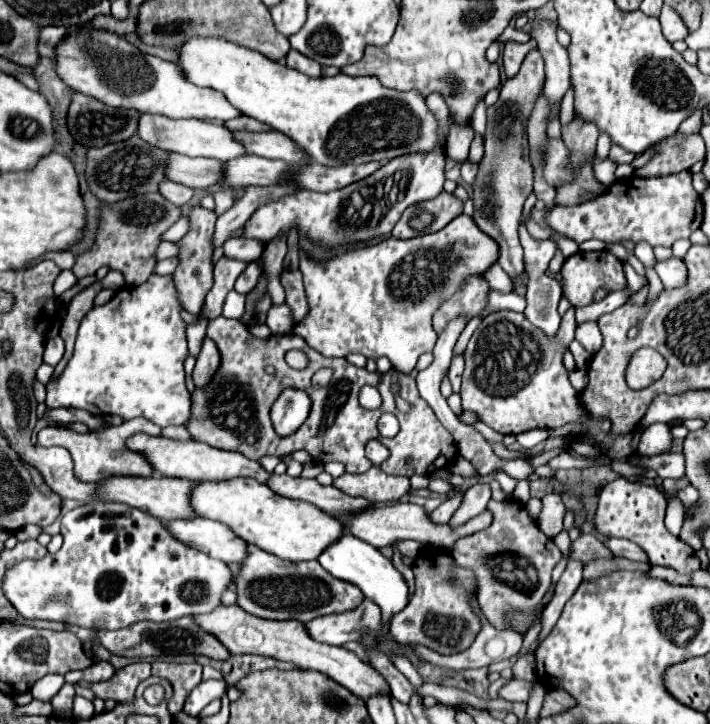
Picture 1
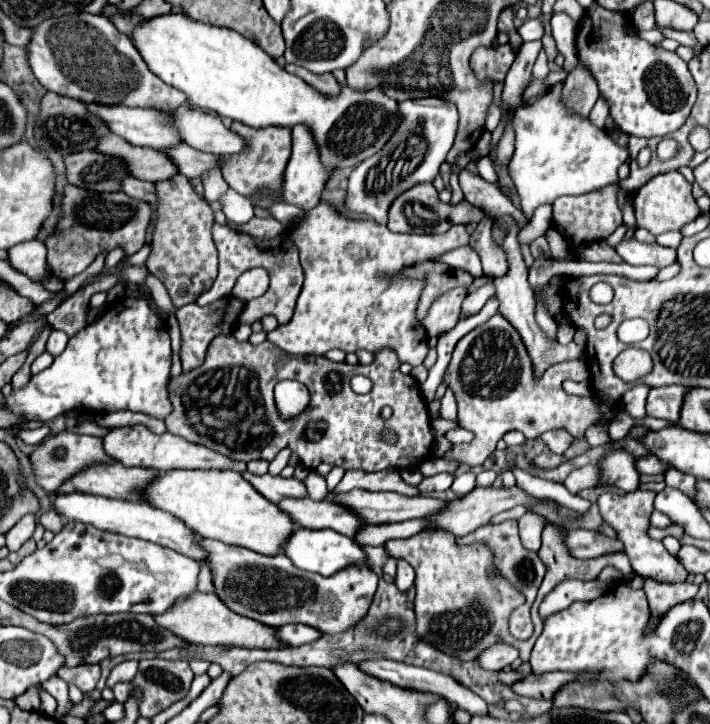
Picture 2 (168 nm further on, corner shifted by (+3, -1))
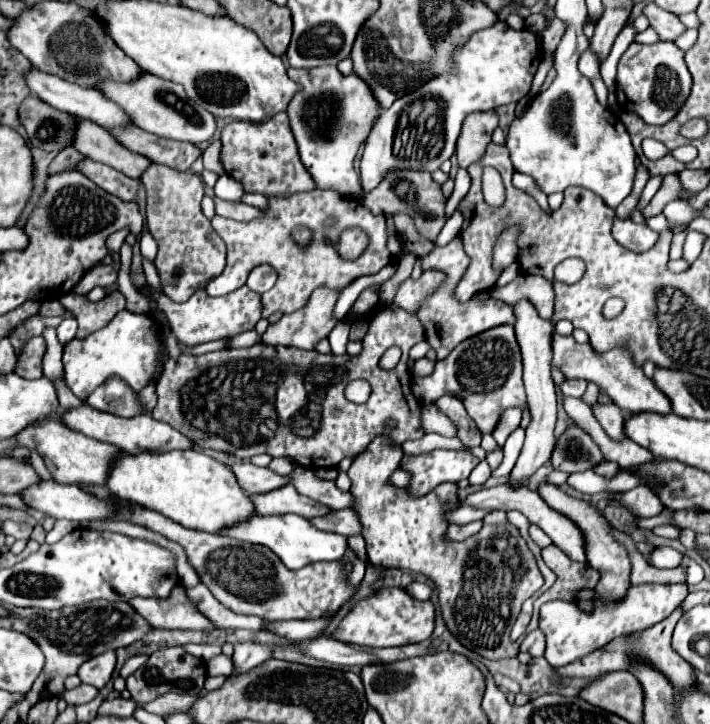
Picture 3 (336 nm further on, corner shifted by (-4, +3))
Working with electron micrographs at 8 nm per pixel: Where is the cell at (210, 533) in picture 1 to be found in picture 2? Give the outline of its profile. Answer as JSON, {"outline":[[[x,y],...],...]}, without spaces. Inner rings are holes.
{"outline":[[[71,492],[71,494],[55,494],[51,498],[51,504],[63,520],[77,520],[77,522],[91,524],[91,526],[107,530],[107,532],[117,532],[117,534],[123,534],[123,536],[149,540],[149,542],[155,542],[159,546],[167,546],[175,552],[181,552],[181,554],[185,554],[189,558],[195,558],[195,560],[205,558],[205,550],[199,548],[199,544],[197,544],[199,536],[195,532],[191,532],[185,524],[181,524],[181,520],[177,520],[169,512],[153,508],[147,502],[115,500],[115,498],[97,496],[97,494]]]}

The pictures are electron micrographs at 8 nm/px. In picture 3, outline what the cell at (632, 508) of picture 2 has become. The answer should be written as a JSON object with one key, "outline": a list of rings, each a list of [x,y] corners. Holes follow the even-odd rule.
{"outline":[[[658,546],[650,552],[650,564],[654,568],[676,568],[682,560],[682,554],[670,546]]]}

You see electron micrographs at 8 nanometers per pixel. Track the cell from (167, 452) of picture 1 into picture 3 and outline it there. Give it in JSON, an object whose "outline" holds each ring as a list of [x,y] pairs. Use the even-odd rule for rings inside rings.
{"outline":[[[82,404],[78,408],[68,410],[62,416],[62,420],[68,428],[82,432],[84,436],[96,438],[100,442],[114,444],[116,448],[120,448],[122,452],[128,452],[128,454],[140,454],[140,452],[162,454],[162,452],[170,452],[170,450],[192,450],[194,448],[194,442],[188,436],[184,436],[182,432],[176,432],[172,426],[168,426],[164,422],[156,422],[150,414],[140,414],[134,418],[120,418],[120,416],[112,416],[112,414],[88,408],[88,404]]]}

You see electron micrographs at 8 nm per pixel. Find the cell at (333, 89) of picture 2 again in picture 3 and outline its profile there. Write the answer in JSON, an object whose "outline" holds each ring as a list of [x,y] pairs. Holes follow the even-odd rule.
{"outline":[[[336,66],[310,70],[288,68],[288,76],[302,84],[302,90],[292,98],[288,116],[300,150],[300,160],[316,188],[334,190],[350,198],[362,198],[360,178],[358,172],[354,172],[352,162],[358,146],[366,140],[372,124],[382,112],[370,88],[356,74],[342,76]]]}

